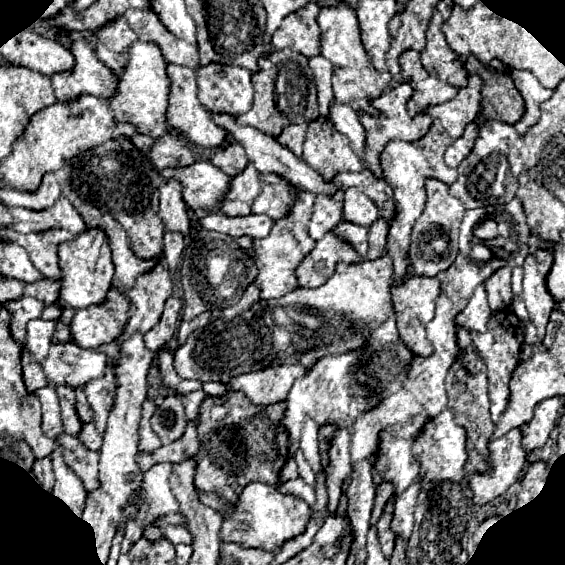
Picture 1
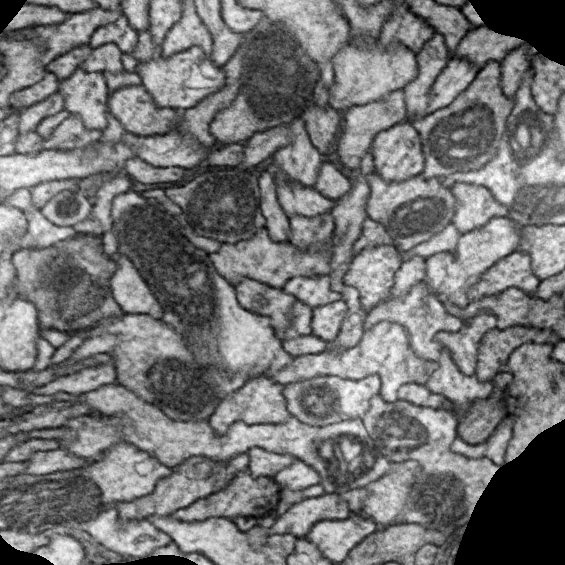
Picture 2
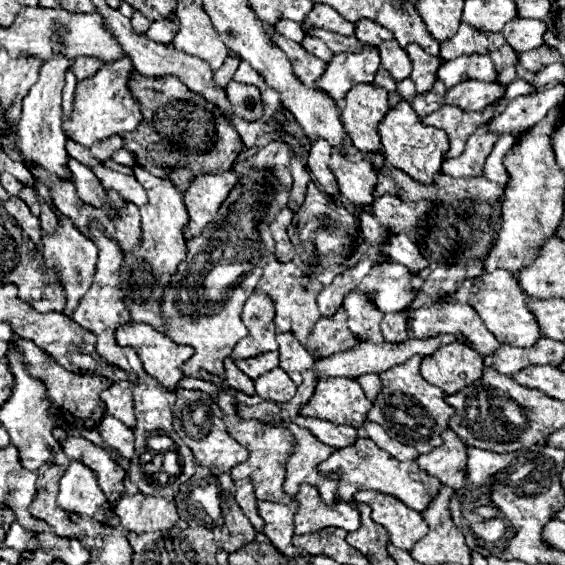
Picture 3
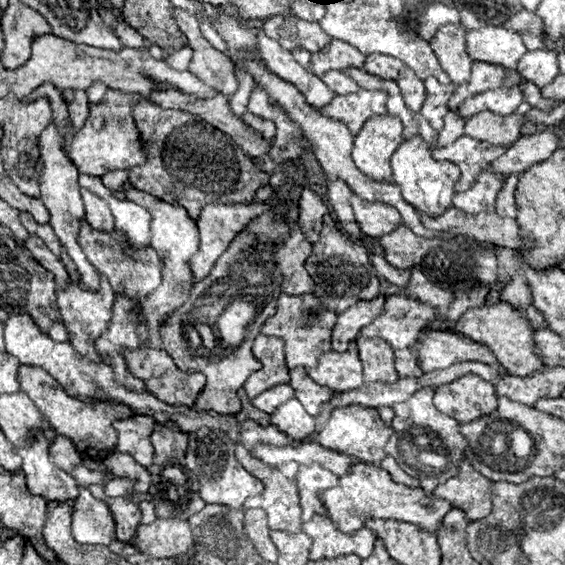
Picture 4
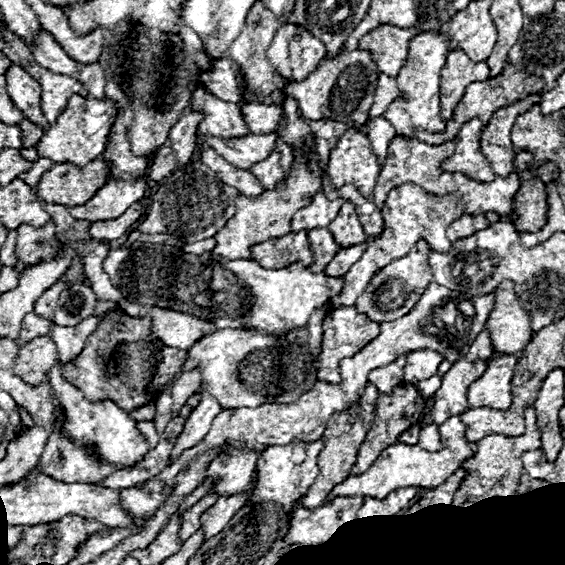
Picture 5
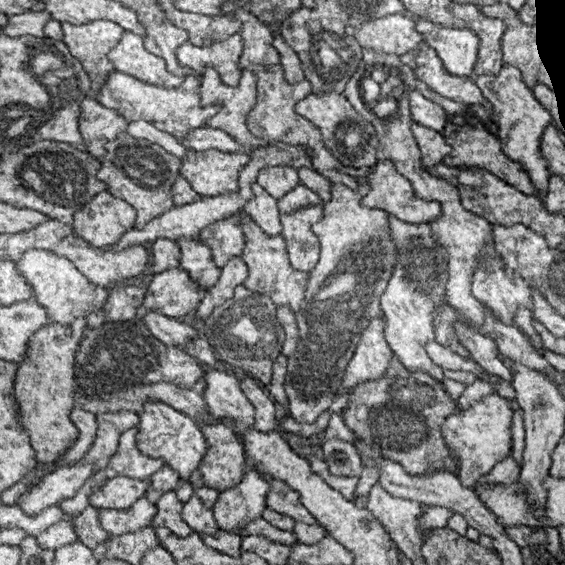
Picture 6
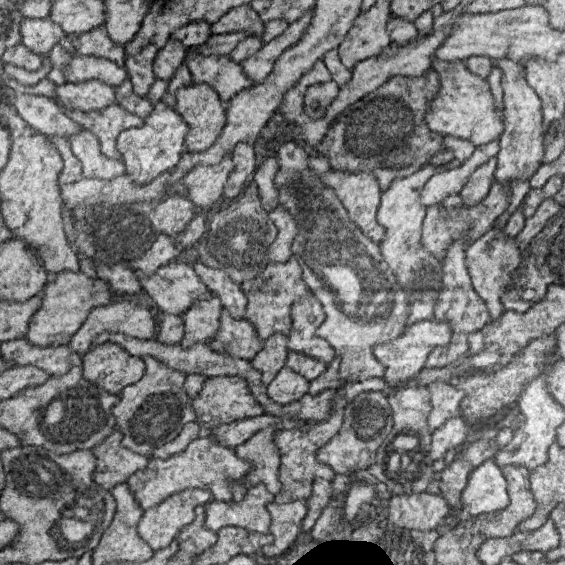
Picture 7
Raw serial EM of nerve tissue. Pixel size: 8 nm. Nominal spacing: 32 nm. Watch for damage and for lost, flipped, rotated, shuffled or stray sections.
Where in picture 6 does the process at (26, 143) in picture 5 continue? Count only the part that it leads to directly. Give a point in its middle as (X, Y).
(165, 479)

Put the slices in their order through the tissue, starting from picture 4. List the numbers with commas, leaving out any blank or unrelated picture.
4, 7, 3, 6, 1, 2, 5

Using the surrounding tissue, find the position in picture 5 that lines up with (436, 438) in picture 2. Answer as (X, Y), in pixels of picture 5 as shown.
(505, 249)

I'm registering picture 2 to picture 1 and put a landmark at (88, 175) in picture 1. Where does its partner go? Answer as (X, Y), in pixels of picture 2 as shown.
(272, 53)

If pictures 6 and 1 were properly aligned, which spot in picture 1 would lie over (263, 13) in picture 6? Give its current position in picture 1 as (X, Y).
(485, 98)

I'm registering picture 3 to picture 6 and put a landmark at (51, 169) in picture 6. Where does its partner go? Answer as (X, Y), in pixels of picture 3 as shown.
(498, 424)

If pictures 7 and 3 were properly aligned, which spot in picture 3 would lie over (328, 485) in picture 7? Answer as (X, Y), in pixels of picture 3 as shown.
(236, 485)

